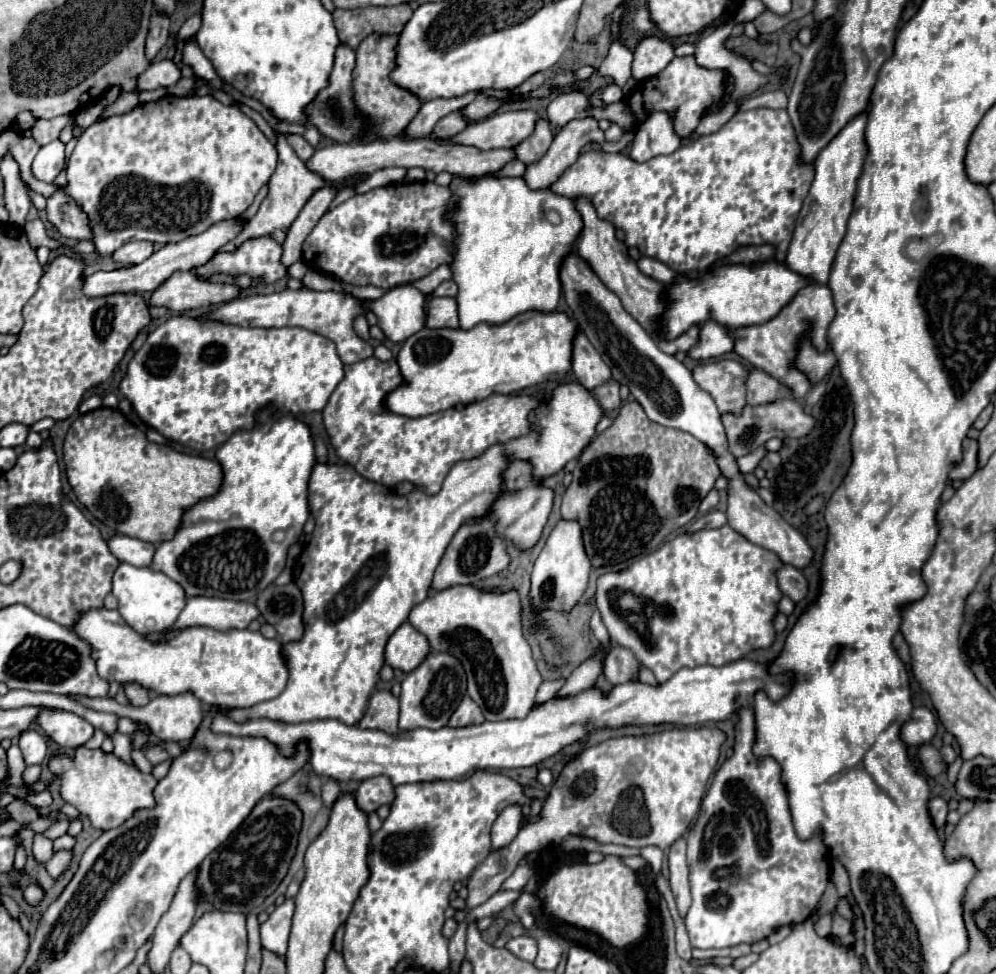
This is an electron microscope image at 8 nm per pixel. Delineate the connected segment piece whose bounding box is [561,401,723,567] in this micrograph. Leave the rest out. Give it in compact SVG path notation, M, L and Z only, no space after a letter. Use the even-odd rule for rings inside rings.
M627 401L621 407L615 423L599 433L597 439L581 453L573 471L573 481L563 495L561 515L565 519L579 519L583 523L583 541L591 565L613 567L633 559L635 555L657 549L673 531L679 531L691 523L697 515L699 503L721 475L719 465L699 439L695 439L691 433L651 423L639 403Z

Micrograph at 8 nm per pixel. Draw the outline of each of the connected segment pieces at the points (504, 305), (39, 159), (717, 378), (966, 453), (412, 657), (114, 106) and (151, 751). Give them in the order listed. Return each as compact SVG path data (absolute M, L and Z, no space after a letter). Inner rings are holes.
M455 177L451 183L453 201L451 205L457 211L451 215L457 227L457 245L455 245L455 261L451 263L453 281L459 285L457 305L459 305L459 325L461 329L471 329L479 323L505 323L521 313L539 311L551 313L555 311L561 297L561 281L559 281L559 259L573 249L573 243L581 231L581 217L573 207L573 201L567 197L559 197L545 191L531 191L521 177L517 179L497 179L483 177L479 183L469 183L465 177ZM557 211L561 215L561 223L549 223L543 213Z
M51 141L49 145L43 145L39 153L33 159L33 175L41 181L53 181L59 171L63 169L65 161L65 143Z
M733 359L701 361L693 369L695 381L713 397L723 411L739 411L745 403L745 379L749 369Z
M965 439L963 441L963 461L949 473L949 477L951 479L969 479L975 471L977 471L977 441Z
M407 621L389 637L385 647L385 661L393 669L403 669L409 673L415 671L429 653L431 645L427 637Z
M121 91L119 97L117 97L111 105L107 105L107 107L103 109L103 113L99 115L97 121L103 121L103 119L113 117L113 115L129 113L129 111L133 111L137 105L139 105L139 93L137 93L137 91Z
M153 745L153 747L149 747L149 749L145 751L145 757L147 757L153 765L157 765L157 763L163 763L163 761L171 759L171 755L167 753L167 749L165 749L163 745Z

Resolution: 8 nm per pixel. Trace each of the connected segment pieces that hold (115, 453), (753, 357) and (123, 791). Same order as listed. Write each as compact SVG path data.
M109 407L83 413L73 421L65 437L63 455L67 479L79 503L117 533L147 543L171 539L179 527L181 513L199 499L215 495L223 477L217 461L157 445L119 409Z
M809 283L809 285L801 287L795 293L795 297L767 323L747 325L747 327L739 327L739 329L729 331L729 335L733 337L733 351L739 357L743 357L749 365L767 371L769 375L779 379L783 385L787 385L795 399L803 399L803 395L809 391L811 385L803 373L799 373L797 369L791 369L797 339L803 335L809 335L809 337L813 337L813 345L819 351L825 351L827 349L825 333L827 333L827 327L833 321L833 317L835 317L835 307L833 307L831 291L825 285Z
M85 745L75 747L75 757L67 753L55 753L49 759L49 771L59 779L59 793L63 801L75 805L81 815L89 817L97 829L113 829L125 823L135 809L153 807L153 787L157 779L141 773L137 767L123 763L117 755L105 753L103 749L87 749Z

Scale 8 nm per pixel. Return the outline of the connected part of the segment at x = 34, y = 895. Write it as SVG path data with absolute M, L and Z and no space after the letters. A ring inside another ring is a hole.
M31 885L31 887L27 887L25 891L23 891L23 897L25 897L25 901L29 903L29 905L39 905L41 903L41 899L43 899L43 889L41 887L37 887L37 885Z

